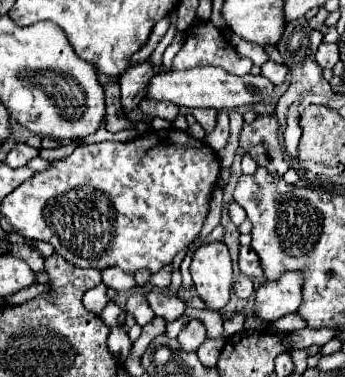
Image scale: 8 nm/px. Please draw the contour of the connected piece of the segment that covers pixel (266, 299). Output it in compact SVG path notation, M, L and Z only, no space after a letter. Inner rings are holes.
M286 272L276 282L262 282L256 290L254 316L272 324L274 320L298 310L302 300L302 276L298 272Z

